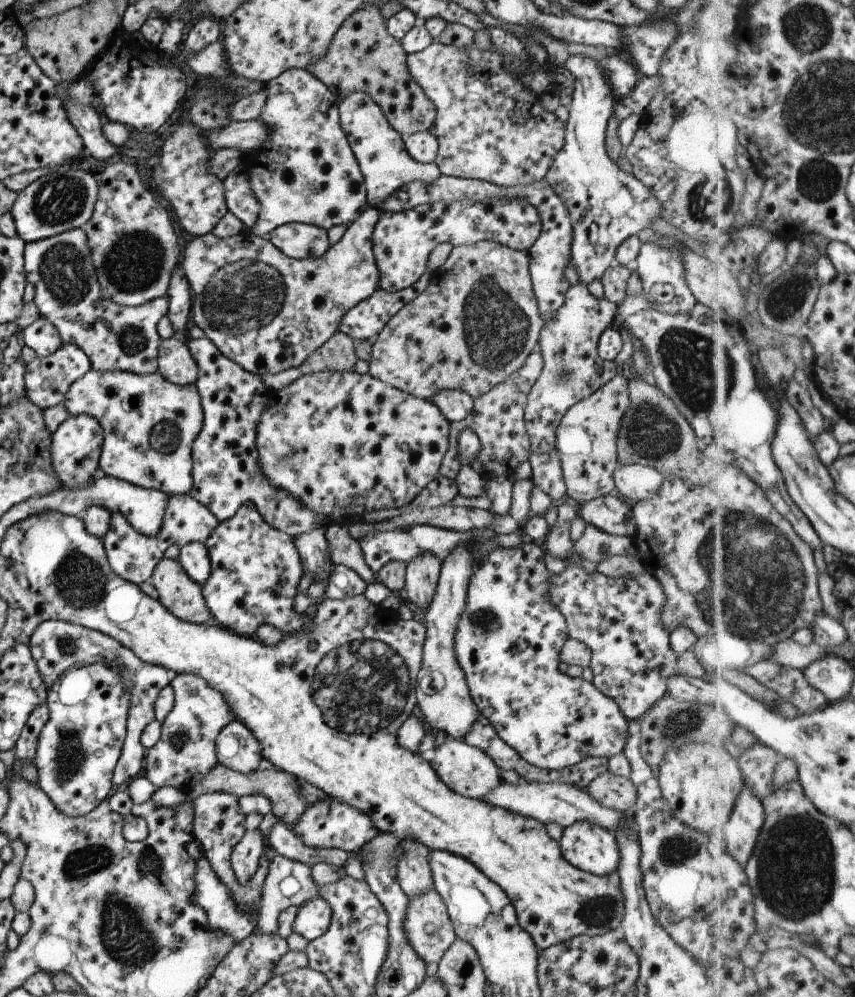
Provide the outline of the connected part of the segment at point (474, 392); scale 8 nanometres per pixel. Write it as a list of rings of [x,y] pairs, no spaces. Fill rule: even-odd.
[[[480,241],[473,245],[458,245],[453,247],[447,261],[432,273],[432,282],[426,292],[418,295],[412,302],[405,304],[389,321],[388,324],[372,340],[369,373],[388,385],[395,386],[404,393],[414,395],[424,400],[432,400],[433,396],[448,389],[458,389],[470,394],[472,398],[481,397],[509,376],[512,376],[538,348],[539,334],[545,325],[543,316],[539,313],[539,306],[529,271],[530,254],[527,251],[516,250],[496,241]]]

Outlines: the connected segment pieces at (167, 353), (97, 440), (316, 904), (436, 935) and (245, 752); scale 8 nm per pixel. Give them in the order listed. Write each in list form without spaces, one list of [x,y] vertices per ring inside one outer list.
[[[174,337],[162,339],[157,359],[157,372],[167,381],[184,386],[195,384],[198,376],[197,364],[186,342]]]
[[[70,415],[51,434],[51,463],[62,489],[77,491],[86,488],[100,475],[99,458],[103,445],[102,427],[90,415]]]
[[[314,897],[299,906],[297,917],[293,922],[293,930],[311,941],[328,930],[331,920],[331,906],[322,897]]]
[[[435,890],[427,891],[424,895],[409,899],[403,928],[406,931],[407,940],[410,941],[415,953],[425,962],[426,966],[429,962],[439,962],[442,955],[457,939],[446,905]]]
[[[240,721],[229,722],[216,737],[217,762],[240,774],[252,774],[263,754],[254,733]]]

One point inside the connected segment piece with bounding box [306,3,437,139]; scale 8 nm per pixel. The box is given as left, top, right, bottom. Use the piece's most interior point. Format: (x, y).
(364, 57)

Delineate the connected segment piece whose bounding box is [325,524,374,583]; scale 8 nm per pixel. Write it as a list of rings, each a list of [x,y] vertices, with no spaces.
[[[336,524],[325,529],[332,564],[344,565],[355,570],[367,583],[374,581],[374,572],[364,560],[360,541],[348,533],[348,525]]]

